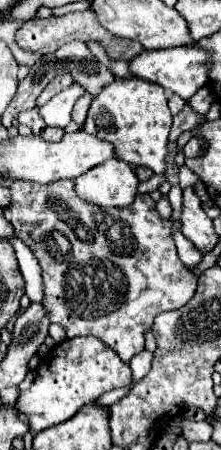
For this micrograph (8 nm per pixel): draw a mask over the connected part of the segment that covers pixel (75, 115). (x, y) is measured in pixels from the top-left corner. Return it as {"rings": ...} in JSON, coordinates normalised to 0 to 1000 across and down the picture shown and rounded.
{"rings":[[[380,207],[380,211],[344,224],[335,247],[326,247],[326,264],[335,264],[353,278],[371,278],[371,273],[380,273],[380,264],[389,264],[389,251],[398,251],[398,238],[407,238],[416,220],[425,220],[425,216],[416,216],[407,207]]]}

